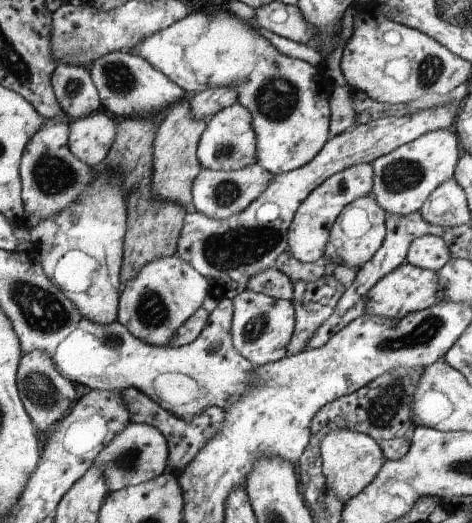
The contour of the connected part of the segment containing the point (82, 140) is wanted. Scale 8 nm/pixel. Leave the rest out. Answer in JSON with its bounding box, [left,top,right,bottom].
[69,112,119,168]

